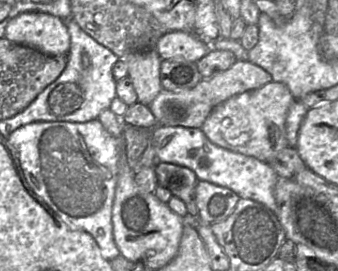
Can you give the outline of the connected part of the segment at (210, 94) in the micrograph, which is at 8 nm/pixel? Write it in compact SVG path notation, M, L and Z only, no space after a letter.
M248 60L236 61L229 69L211 78L202 79L189 90L168 91L162 88L148 107L158 125L201 128L217 105L236 94L258 89L271 81L271 75L258 65Z

